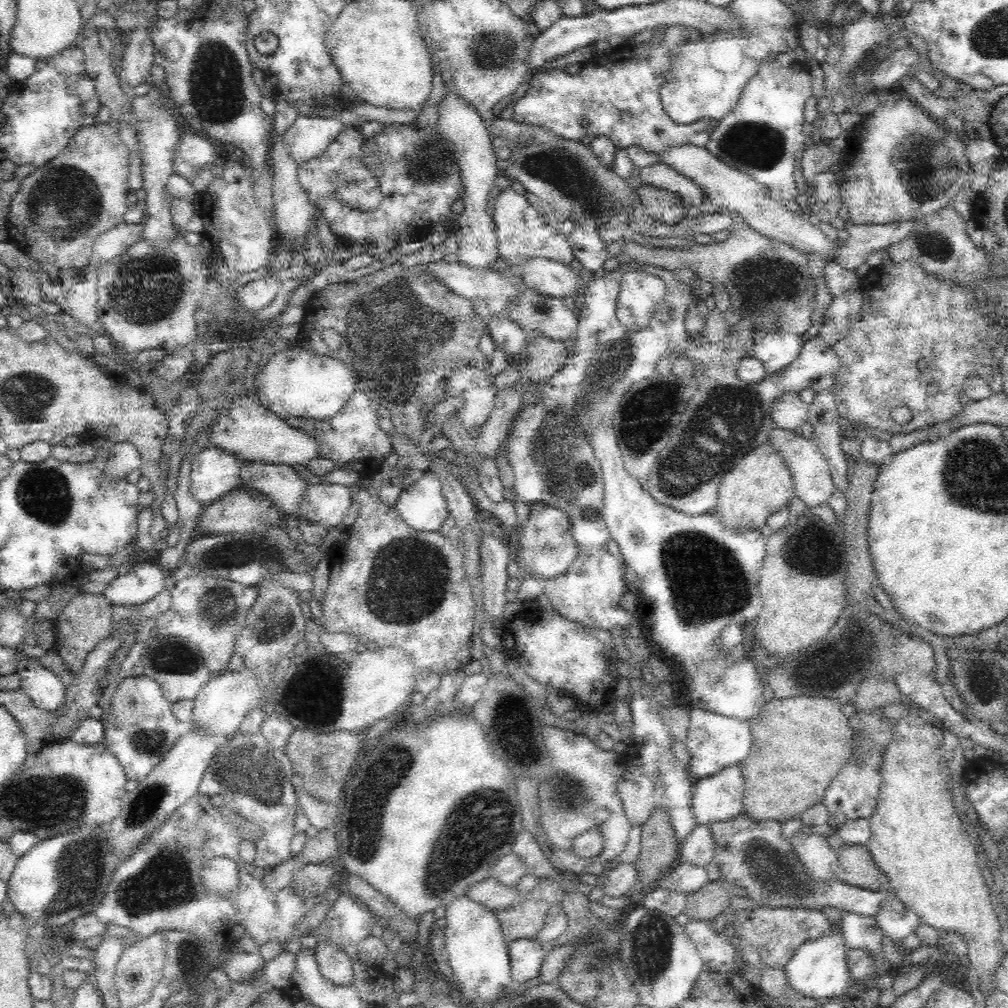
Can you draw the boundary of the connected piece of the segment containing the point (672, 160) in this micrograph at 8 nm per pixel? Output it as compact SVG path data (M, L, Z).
M690 144L672 146L657 154L660 163L671 166L676 172L692 180L705 193L707 202L710 202L718 211L726 211L735 216L740 215L742 220L750 228L756 230L766 238L780 240L784 245L793 246L796 250L807 254L825 255L827 258L835 258L837 242L834 242L812 225L806 216L799 211L792 211L790 207L772 200L768 196L767 188L756 182L751 176L740 172L722 160L710 154L705 147L698 147Z

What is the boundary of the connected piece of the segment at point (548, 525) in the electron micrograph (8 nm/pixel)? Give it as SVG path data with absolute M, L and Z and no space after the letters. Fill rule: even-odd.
M542 503L531 504L528 518L518 529L516 559L521 575L544 581L556 578L566 572L578 554L579 546L571 533L570 521L559 508Z

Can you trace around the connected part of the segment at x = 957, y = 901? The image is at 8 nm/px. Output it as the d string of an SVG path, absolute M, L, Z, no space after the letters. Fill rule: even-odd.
M906 698L902 702L908 714L898 719L892 740L884 752L882 762L882 786L875 814L870 816L872 835L867 843L868 851L881 872L888 877L895 896L908 908L915 912L920 923L933 926L940 932L955 932L964 938L967 944L970 982L979 984L980 979L989 981L986 994L994 988L993 981L996 968L1005 956L1000 943L1001 924L998 911L992 906L992 890L986 886L982 877L981 862L976 848L969 835L962 827L962 822L952 805L950 788L946 778L945 758L943 758L942 722L929 710L924 710Z

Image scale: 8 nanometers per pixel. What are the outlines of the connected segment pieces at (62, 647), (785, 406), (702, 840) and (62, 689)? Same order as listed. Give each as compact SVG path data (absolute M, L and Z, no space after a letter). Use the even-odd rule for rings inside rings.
M82 592L72 598L53 620L55 644L52 651L61 656L64 668L78 671L86 657L104 637L113 630L114 605L103 593Z
M784 392L772 404L772 421L778 428L798 431L799 427L808 420L809 406L802 402L796 392Z
M698 825L690 835L682 840L679 848L679 858L684 864L695 864L696 866L706 866L712 864L714 860L714 848L716 843L712 839L712 832L708 825Z
M21 656L15 667L21 691L36 708L53 711L63 703L67 688L58 675L44 667L37 657Z

